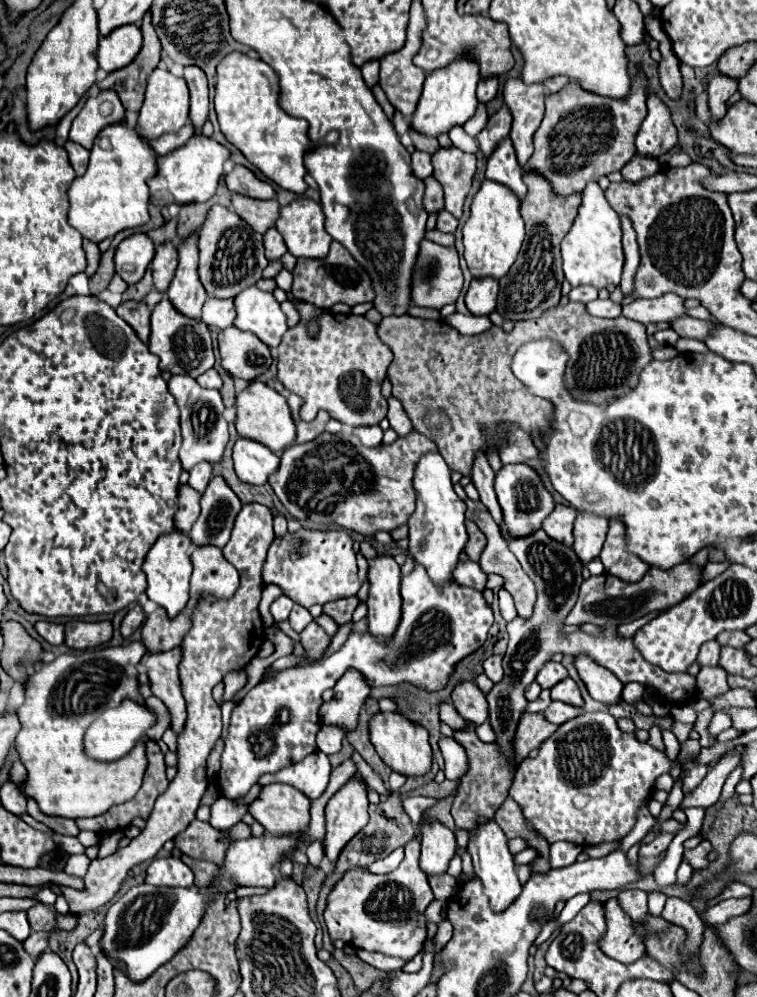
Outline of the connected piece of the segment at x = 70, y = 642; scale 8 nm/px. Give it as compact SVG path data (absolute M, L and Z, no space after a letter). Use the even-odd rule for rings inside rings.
M68 621L64 625L66 645L72 649L90 649L98 647L112 637L112 623L110 621Z

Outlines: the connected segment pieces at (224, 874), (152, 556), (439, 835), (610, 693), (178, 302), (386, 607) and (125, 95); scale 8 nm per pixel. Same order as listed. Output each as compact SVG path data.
M264 833L262 837L250 837L234 841L226 851L226 863L220 871L220 889L232 891L234 885L252 885L252 887L272 887L276 881L276 867L282 859L282 853L296 849L296 835L272 835Z
M174 529L168 535L160 535L160 539L152 545L144 561L144 573L148 577L146 595L168 611L168 617L176 617L184 605L188 603L188 587L192 575L192 561L190 561L190 547L192 541L182 531Z
M426 821L422 827L420 869L426 875L444 875L454 855L456 855L454 833L438 821Z
M580 655L576 657L576 669L582 677L582 681L588 687L588 693L606 705L618 705L622 703L622 689L624 685L620 683L620 679L616 679L616 675L612 675L608 669L600 667L598 663L594 663L592 659Z
M198 231L188 235L178 243L178 269L168 289L168 299L172 305L186 317L200 319L202 305L206 301L204 285L196 275L198 267L198 247L196 247Z
M380 555L370 563L368 579L368 631L374 637L392 639L402 615L400 565L392 557Z
M146 11L142 19L142 35L144 35L144 45L136 55L136 59L128 67L112 71L106 79L98 81L98 89L114 89L128 111L140 111L148 77L158 67L162 57L160 39L156 35L156 29L152 27L150 11Z

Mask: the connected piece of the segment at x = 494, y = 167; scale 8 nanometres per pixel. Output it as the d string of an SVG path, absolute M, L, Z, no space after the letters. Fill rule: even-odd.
M504 139L496 147L496 151L488 157L486 179L508 187L510 191L514 191L518 195L518 199L524 199L526 185L522 181L522 167L516 161L516 155L514 155L510 139Z

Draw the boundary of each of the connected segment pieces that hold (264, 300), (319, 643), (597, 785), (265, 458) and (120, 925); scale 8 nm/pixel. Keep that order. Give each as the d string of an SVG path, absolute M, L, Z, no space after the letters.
M248 287L234 299L234 305L238 313L234 325L238 329L258 335L268 347L278 347L282 335L288 331L288 325L286 315L272 293Z
M312 621L312 623L308 625L308 629L304 629L304 631L300 633L300 643L302 643L302 647L306 649L306 657L318 659L318 657L324 653L324 649L328 647L330 637L324 633L324 629L322 629L316 621Z
M584 713L560 725L554 735L540 745L534 759L528 757L520 763L508 795L522 807L528 823L540 831L548 843L570 841L580 847L590 847L618 841L632 831L640 807L654 793L656 779L664 773L670 773L674 765L682 765L686 759L698 755L700 749L700 741L688 739L680 743L680 751L672 761L666 751L652 747L648 741L638 741L634 733L620 731L616 719L610 713Z
M238 439L234 445L234 469L238 477L252 485L266 485L268 477L278 471L280 457L276 457L268 447L252 441Z
M136 885L122 899L118 899L106 913L102 949L110 961L122 961L132 981L142 981L152 975L160 965L170 961L174 953L184 947L194 929L200 925L206 901L212 893L154 885Z

